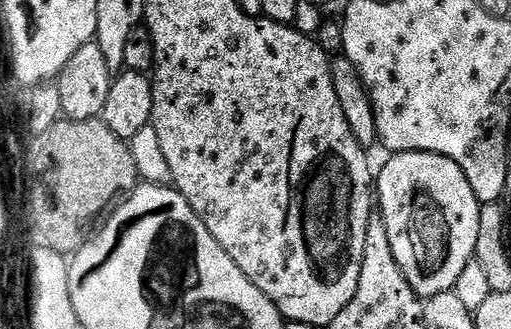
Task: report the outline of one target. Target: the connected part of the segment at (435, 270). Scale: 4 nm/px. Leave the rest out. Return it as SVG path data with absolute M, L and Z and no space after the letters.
M398 152L388 159L375 176L375 200L387 226L387 239L391 241L395 262L399 262L399 270L403 270L407 282L411 282L418 296L428 298L451 292L455 282L459 282L459 274L463 274L463 269L477 255L479 218L483 206L475 198L475 190L471 190L467 174L463 174L451 158L430 152Z

